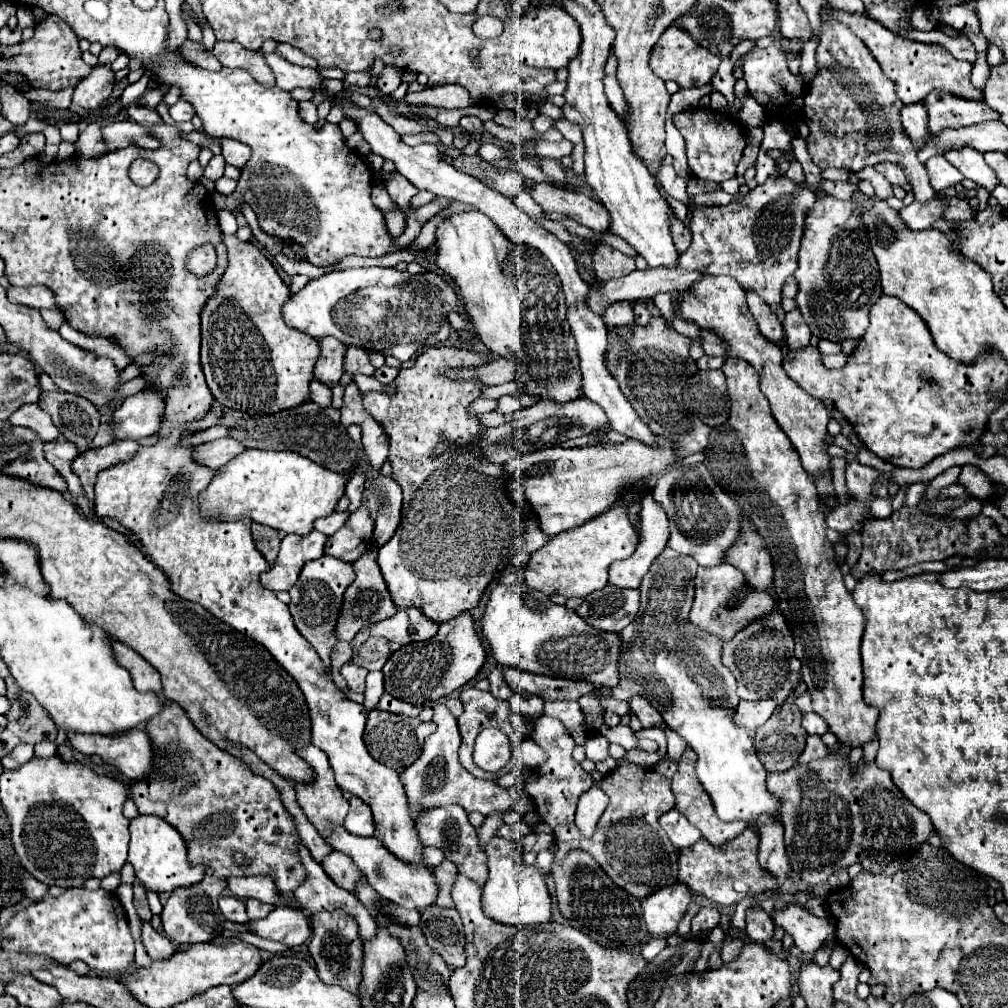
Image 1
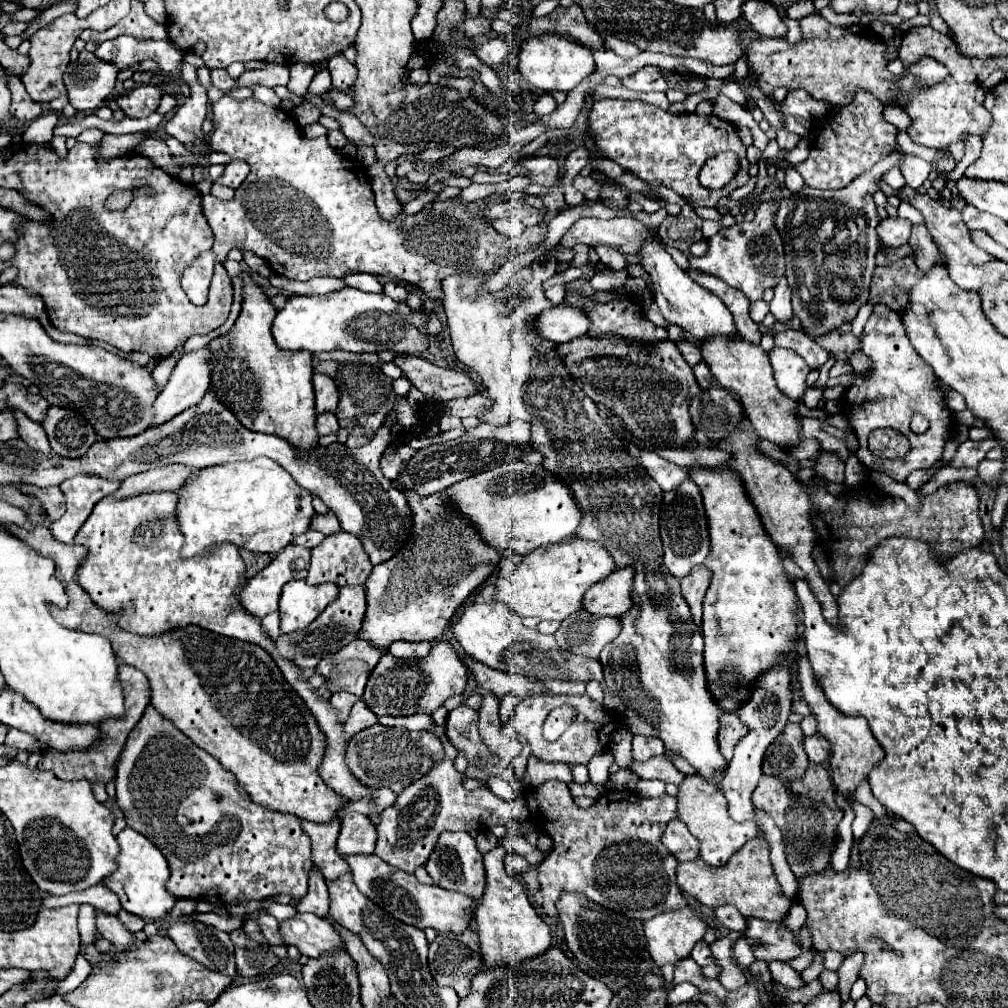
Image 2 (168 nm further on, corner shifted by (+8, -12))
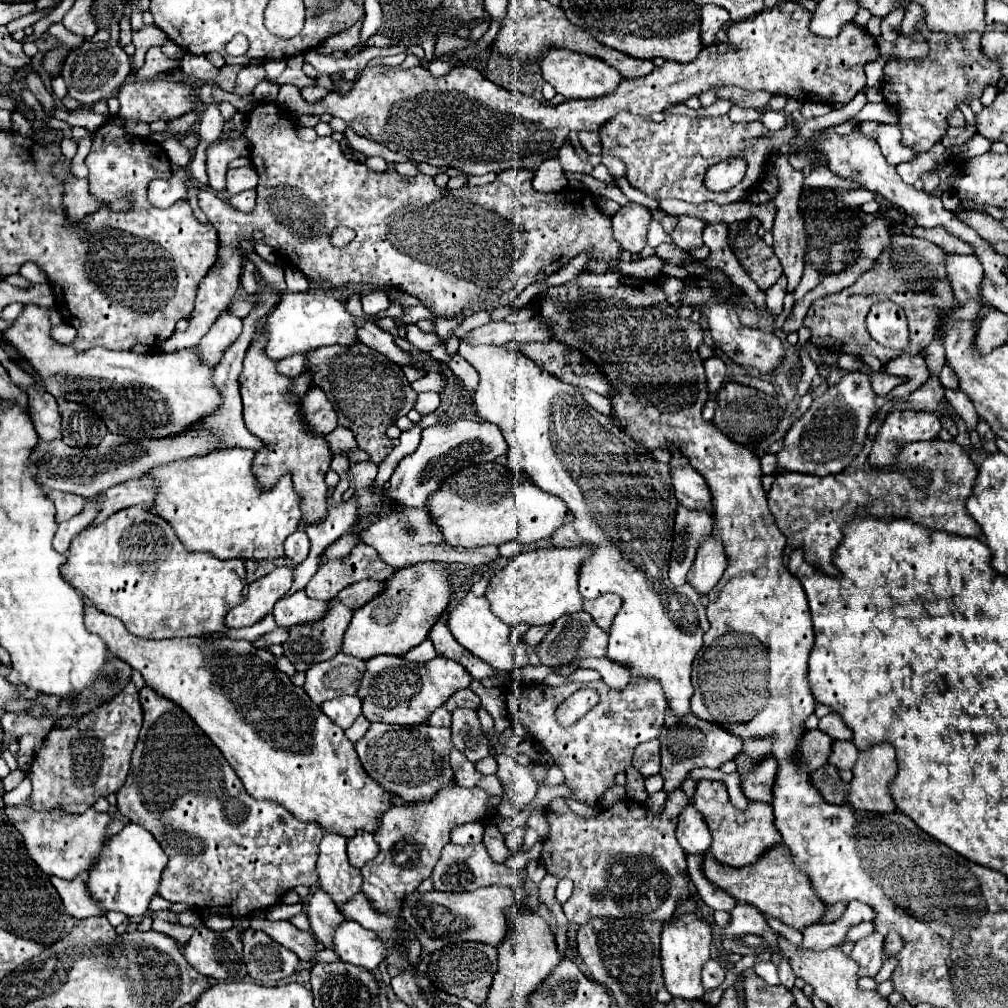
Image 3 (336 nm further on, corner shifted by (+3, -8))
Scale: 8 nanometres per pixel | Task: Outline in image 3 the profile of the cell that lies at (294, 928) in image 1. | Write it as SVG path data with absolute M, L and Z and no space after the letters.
M343 920L335 926L331 948L341 960L355 966L363 966L371 972L385 958L385 946L381 946L379 938L353 920Z

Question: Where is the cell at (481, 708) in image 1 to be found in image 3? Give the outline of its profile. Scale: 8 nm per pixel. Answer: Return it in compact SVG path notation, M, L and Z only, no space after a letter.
M457 708L453 712L453 746L459 748L469 762L479 762L489 756L489 740L481 728L477 712L471 708Z

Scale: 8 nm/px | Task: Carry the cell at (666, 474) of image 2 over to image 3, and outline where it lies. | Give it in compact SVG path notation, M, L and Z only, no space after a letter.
M685 464L685 466L669 466L669 474L679 502L683 502L689 508L711 510L709 506L711 492L699 472L695 472L689 464Z

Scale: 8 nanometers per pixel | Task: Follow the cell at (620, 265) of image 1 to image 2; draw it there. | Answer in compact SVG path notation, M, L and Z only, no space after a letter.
M596 246L594 250L600 256L600 262L608 264L612 270L622 270L626 266L626 256L618 250L612 250L612 246Z

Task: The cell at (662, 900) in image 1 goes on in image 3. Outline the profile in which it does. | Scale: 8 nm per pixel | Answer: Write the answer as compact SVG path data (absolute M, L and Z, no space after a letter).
M681 914L673 918L671 922L663 924L661 932L661 966L663 966L663 980L665 988L685 1000L699 1000L703 996L703 984L701 984L701 966L709 960L711 950L711 926L705 918L699 914Z

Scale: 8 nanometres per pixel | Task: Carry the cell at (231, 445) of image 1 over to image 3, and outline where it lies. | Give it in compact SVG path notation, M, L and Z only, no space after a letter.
M145 474L141 478L133 478L127 480L119 486L113 486L105 492L101 492L101 512L97 514L95 522L103 522L105 518L109 518L111 514L135 506L135 504L151 504L157 496L157 482L151 474Z

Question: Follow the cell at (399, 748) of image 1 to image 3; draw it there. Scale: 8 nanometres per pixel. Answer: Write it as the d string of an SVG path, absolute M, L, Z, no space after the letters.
M383 722L371 724L367 734L355 744L365 772L379 782L383 790L401 796L405 802L413 802L415 798L431 798L445 782L453 780L449 766L451 748L449 728L435 728L429 724L395 726Z

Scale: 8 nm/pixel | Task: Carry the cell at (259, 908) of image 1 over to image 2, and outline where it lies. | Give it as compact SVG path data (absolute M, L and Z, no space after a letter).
M260 916L260 930L266 936L266 940L274 946L284 946L284 938L280 938L280 922L274 916Z

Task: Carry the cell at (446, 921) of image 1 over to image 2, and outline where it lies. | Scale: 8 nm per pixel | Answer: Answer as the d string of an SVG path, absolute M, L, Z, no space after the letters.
M466 930L462 934L438 934L430 944L428 966L440 986L450 986L460 998L468 996L472 978L482 968L478 934Z

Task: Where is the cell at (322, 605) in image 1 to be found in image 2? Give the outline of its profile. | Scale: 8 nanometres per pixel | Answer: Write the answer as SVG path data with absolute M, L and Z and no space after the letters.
M304 580L288 582L278 602L282 634L306 628L324 612L324 608L336 598L336 594L338 586L330 582L322 586L308 586Z

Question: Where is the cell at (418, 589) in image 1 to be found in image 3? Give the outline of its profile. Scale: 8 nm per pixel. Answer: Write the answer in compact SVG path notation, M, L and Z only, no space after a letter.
M437 562L413 564L395 570L393 576L385 580L385 588L365 606L355 610L341 650L365 660L377 654L403 656L409 648L417 646L429 636L433 624L449 606L453 596L453 574L455 572L451 568L443 568L443 564Z

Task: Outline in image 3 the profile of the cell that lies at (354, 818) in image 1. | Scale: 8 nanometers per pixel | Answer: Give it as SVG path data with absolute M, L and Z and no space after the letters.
M359 830L353 838L349 838L347 842L347 856L349 856L349 862L357 868L363 868L369 860L375 858L379 846L373 838L371 832L365 832L365 830Z

